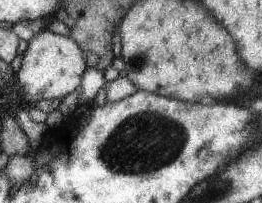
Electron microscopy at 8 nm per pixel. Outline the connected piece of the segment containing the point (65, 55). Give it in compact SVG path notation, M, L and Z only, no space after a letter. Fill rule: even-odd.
M41 29L31 40L28 42L26 51L24 52L20 69L16 72L17 82L23 86L23 90L29 96L35 96L38 100L55 100L55 98L65 98L71 94L82 81L82 74L87 68L85 60L85 52L80 46L69 36L60 35L51 29Z

